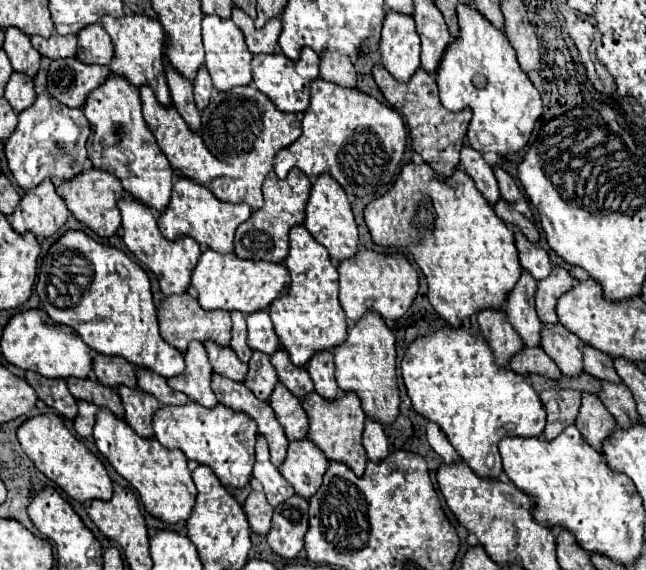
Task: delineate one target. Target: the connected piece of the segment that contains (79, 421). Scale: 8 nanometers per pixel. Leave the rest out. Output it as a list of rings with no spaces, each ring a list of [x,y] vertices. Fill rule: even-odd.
[[[78,401],[78,417],[74,419],[74,429],[82,439],[92,435],[92,429],[96,423],[96,413],[98,413],[98,409],[94,409],[94,405],[82,405],[82,401]]]

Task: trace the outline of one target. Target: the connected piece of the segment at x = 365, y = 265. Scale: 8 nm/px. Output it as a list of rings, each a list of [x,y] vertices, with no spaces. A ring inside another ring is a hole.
[[[360,249],[354,261],[338,265],[340,273],[340,305],[350,321],[360,321],[364,313],[378,313],[384,321],[398,321],[412,307],[418,295],[418,273],[404,255],[386,255]]]

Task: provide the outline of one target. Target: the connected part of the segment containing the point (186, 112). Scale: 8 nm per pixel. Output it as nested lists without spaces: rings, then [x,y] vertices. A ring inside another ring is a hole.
[[[164,59],[164,65],[166,65],[166,79],[168,79],[168,87],[170,87],[172,103],[174,103],[176,111],[186,121],[190,131],[198,131],[200,129],[200,111],[196,109],[196,103],[192,97],[192,83],[188,83],[180,73],[176,73],[166,59]]]

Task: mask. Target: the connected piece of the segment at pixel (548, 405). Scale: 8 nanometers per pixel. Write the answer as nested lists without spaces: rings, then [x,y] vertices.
[[[548,389],[540,393],[542,407],[548,415],[544,439],[552,441],[556,439],[568,425],[572,425],[578,417],[582,399],[578,391],[572,389]]]

